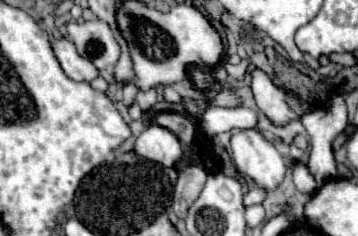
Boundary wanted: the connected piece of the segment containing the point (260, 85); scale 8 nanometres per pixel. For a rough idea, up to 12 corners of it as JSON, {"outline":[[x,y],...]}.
{"outline":[[252,69],[258,109],[276,125],[298,115],[286,105],[284,89],[262,69]]}

